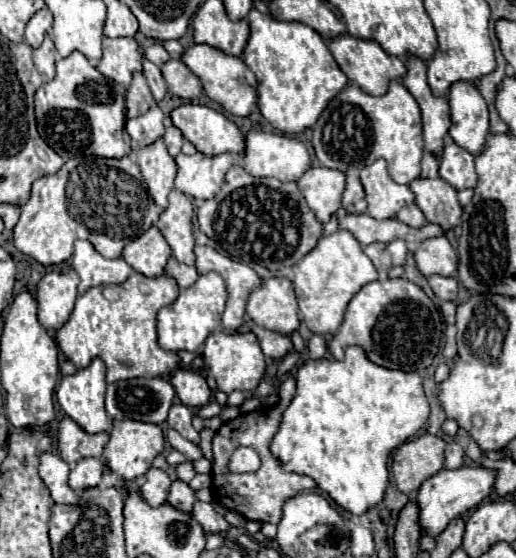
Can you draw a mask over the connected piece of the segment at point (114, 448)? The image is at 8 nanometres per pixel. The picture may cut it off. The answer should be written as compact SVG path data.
M124 419L124 421L114 423L114 429L110 433L110 441L104 449L104 457L108 459L110 471L114 471L116 475L120 475L126 481L132 481L132 479L146 475L146 471L152 467L154 457L164 451L164 443L166 443L166 439L164 439L164 433L158 425Z

